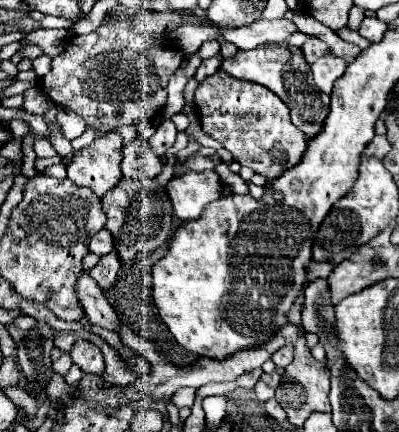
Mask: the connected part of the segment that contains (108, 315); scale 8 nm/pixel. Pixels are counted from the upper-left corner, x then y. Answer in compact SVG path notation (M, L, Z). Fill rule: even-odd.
M86 272L78 278L76 292L78 292L80 304L86 310L86 316L90 320L90 324L112 330L112 332L120 332L120 320L116 318L114 308L104 298L102 288Z

